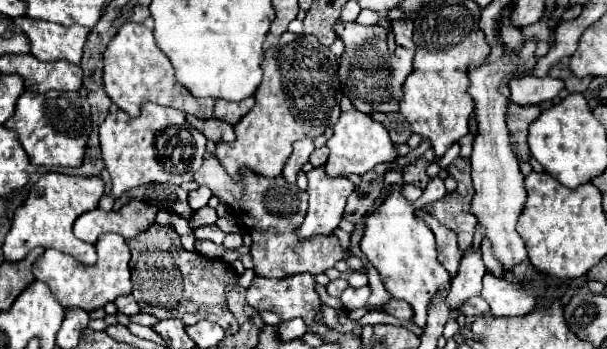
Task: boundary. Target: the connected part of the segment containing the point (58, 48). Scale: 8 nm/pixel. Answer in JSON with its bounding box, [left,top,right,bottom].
[17,17,89,65]

